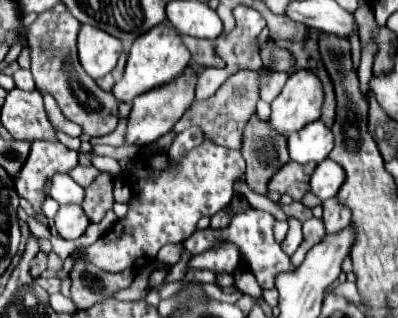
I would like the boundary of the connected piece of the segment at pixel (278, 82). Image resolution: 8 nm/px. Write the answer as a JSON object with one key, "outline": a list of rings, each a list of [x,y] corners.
{"outline":[[[272,72],[268,76],[262,76],[260,78],[260,98],[266,100],[266,102],[272,102],[278,94],[280,94],[280,88],[286,84],[288,80],[288,72]]]}

